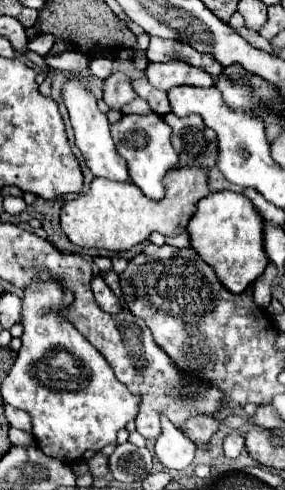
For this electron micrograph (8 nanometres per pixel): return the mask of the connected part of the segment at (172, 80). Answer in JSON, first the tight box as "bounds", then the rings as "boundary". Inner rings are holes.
{"bounds":[146,61,214,91],"boundary":[[[166,61],[166,63],[148,63],[146,79],[156,89],[168,91],[178,85],[192,85],[192,87],[212,87],[214,81],[210,75],[198,67],[192,67],[184,61]]]}

